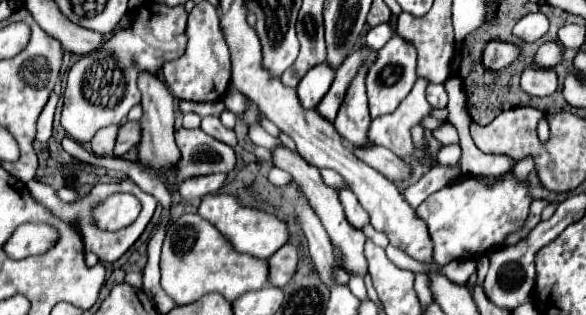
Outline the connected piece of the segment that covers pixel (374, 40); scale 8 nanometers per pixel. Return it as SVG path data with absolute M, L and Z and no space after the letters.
M383 22L383 24L379 24L379 26L369 28L369 32L367 32L367 36L365 36L365 42L367 42L369 48L381 50L381 48L389 42L389 38L391 38L393 34L395 34L395 28L391 26L391 22Z

